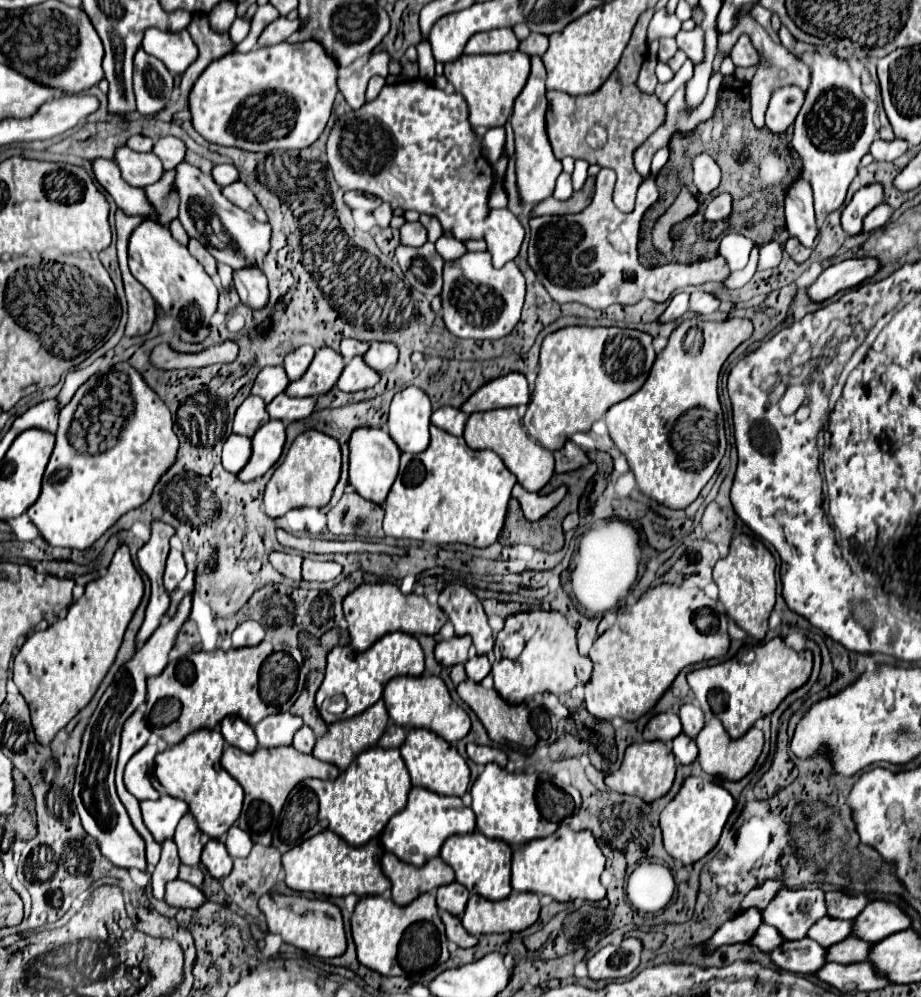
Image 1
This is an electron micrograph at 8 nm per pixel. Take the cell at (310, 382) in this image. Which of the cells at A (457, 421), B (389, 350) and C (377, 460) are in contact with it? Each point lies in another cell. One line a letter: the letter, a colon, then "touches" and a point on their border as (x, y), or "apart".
A: apart
B: apart
C: apart

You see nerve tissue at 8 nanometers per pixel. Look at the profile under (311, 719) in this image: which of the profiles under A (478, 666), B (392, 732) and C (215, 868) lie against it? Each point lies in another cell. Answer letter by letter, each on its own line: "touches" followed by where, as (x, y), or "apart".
A: apart
B: apart
C: apart

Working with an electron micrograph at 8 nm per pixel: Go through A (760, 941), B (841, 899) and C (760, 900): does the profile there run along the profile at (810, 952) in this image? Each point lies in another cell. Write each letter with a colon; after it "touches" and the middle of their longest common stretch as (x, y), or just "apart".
A: touches (777, 947)
B: apart
C: apart

